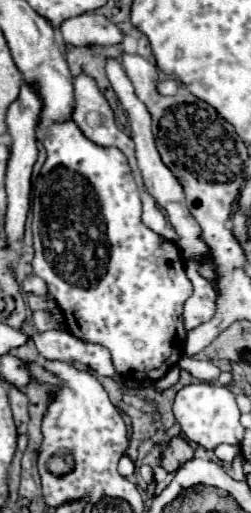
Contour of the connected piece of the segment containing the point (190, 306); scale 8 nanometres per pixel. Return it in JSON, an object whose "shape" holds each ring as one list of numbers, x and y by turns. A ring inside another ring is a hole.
{"shape":[[185,260,187,278,193,284,193,294,185,302,185,328,191,330,201,322,209,321,216,310,216,292,211,283,207,282,198,272,197,266,191,260]]}

